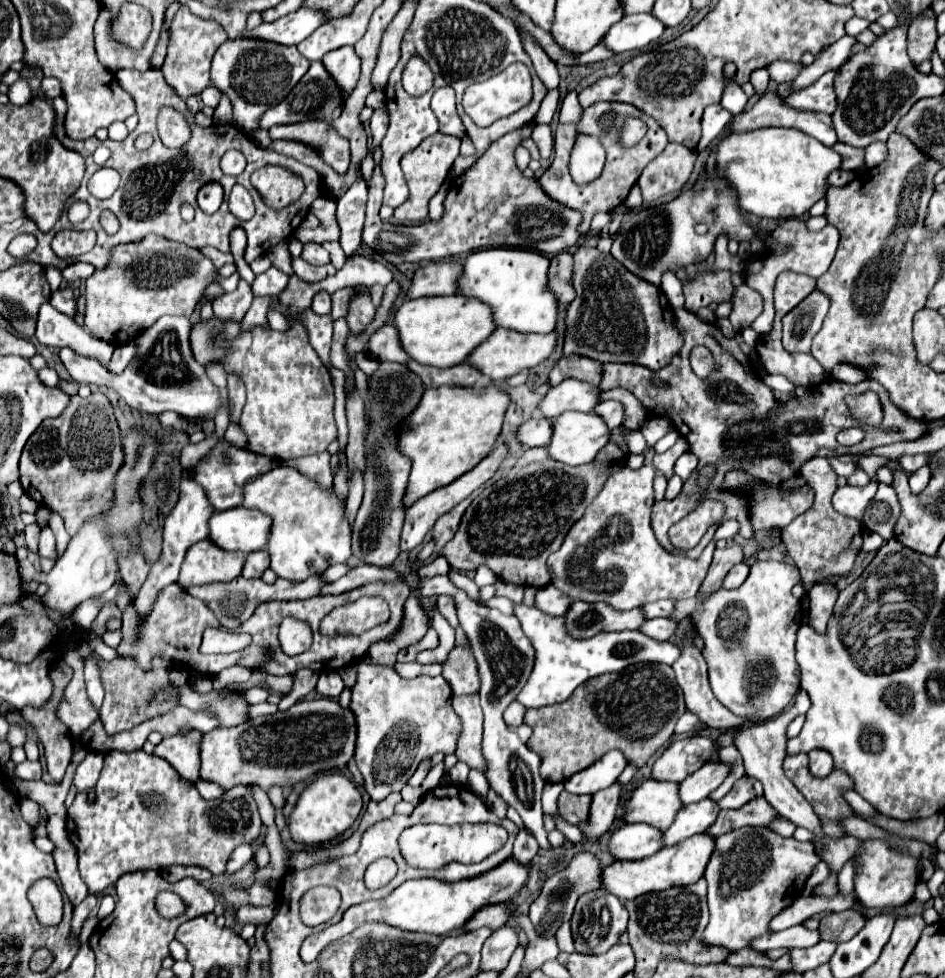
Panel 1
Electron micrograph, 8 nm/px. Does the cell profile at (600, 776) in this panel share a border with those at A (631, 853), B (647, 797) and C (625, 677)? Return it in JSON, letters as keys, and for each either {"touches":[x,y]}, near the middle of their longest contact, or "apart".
{"A":"apart","B":"apart","C":{"touches":[599,758]}}

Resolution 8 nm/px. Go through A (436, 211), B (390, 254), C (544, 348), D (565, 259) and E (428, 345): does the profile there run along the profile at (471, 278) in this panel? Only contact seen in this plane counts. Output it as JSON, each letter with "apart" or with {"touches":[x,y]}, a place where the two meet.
{"A":"apart","B":{"touches":[508,247]},"C":{"touches":[525,332]},"D":{"touches":[548,279]},"E":{"touches":[484,302]}}

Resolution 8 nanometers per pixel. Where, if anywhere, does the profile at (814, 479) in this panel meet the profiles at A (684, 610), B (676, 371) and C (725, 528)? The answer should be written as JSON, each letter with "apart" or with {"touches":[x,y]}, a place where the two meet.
{"A":{"touches":[799,574]},"B":{"touches":[811,460]},"C":"apart"}

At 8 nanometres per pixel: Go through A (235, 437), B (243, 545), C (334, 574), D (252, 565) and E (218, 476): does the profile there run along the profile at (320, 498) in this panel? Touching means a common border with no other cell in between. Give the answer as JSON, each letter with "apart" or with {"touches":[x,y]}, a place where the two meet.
{"A":"apart","B":{"touches":[266,514]},"C":{"touches":[333,565]},"D":{"touches":[269,556]},"E":{"touches":[254,477]}}

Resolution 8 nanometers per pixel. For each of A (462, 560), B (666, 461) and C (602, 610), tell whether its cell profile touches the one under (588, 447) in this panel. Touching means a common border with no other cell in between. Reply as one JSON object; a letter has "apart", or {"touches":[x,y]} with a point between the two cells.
{"A":{"touches":[571,464]},"B":"apart","C":"apart"}

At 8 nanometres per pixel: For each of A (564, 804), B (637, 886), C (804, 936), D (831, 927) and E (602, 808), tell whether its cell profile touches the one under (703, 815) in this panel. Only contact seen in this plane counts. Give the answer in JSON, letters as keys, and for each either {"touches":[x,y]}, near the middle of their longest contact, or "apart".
{"A":"apart","B":{"touches":[684,839]},"C":"apart","D":"apart","E":"apart"}

